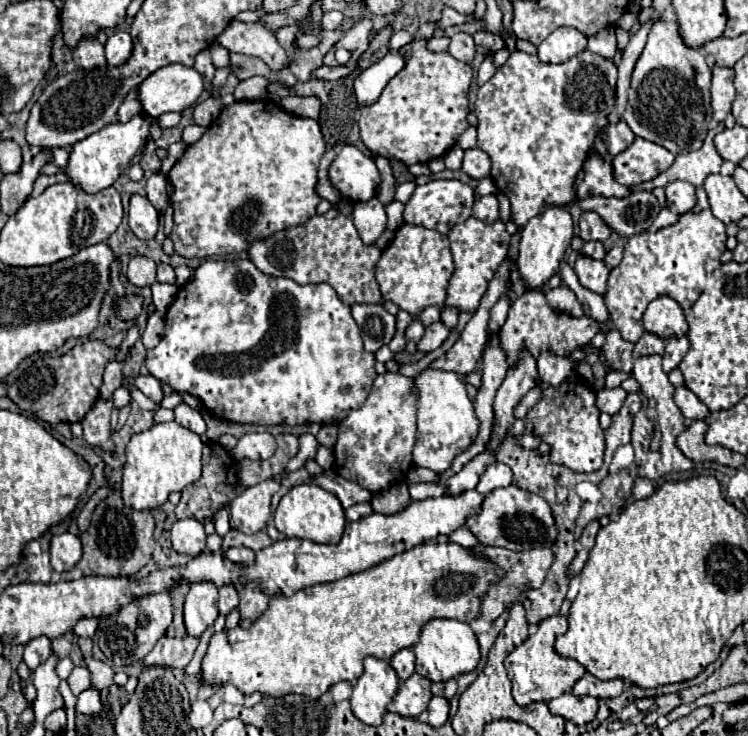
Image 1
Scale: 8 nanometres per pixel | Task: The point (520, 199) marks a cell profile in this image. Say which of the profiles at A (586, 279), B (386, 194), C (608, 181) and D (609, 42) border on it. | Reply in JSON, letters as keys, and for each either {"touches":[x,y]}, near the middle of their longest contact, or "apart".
{"A":"apart","B":"apart","C":{"touches":[584,161]},"D":{"touches":[599,54]}}

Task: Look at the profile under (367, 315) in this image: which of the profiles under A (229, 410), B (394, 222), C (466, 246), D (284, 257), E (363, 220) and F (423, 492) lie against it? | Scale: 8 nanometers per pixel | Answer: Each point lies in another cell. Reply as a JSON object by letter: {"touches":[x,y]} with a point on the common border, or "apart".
{"A":{"touches":[360,333]},"B":"apart","C":"apart","D":{"touches":[365,303]},"E":"apart","F":"apart"}

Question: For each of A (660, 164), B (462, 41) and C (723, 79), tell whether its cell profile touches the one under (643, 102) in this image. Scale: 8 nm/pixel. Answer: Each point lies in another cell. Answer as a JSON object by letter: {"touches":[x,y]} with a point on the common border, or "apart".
{"A":{"touches":[656,143]},"B":"apart","C":{"touches":[710,84]}}

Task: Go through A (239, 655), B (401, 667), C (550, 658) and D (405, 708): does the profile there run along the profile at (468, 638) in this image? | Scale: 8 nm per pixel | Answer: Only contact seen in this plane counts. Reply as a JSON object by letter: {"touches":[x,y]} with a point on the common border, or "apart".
{"A":{"touches":[435,618]},"B":{"touches":[414,659]},"C":"apart","D":{"touches":[424,677]}}

